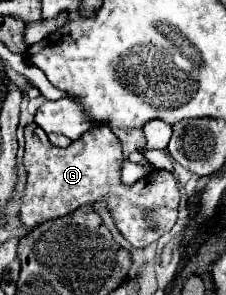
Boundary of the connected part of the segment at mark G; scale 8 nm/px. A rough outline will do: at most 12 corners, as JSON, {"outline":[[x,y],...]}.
{"outline":[[25,126],[21,222],[105,200],[145,248],[177,220],[175,174],[123,184],[121,140],[91,128],[57,148]]}

